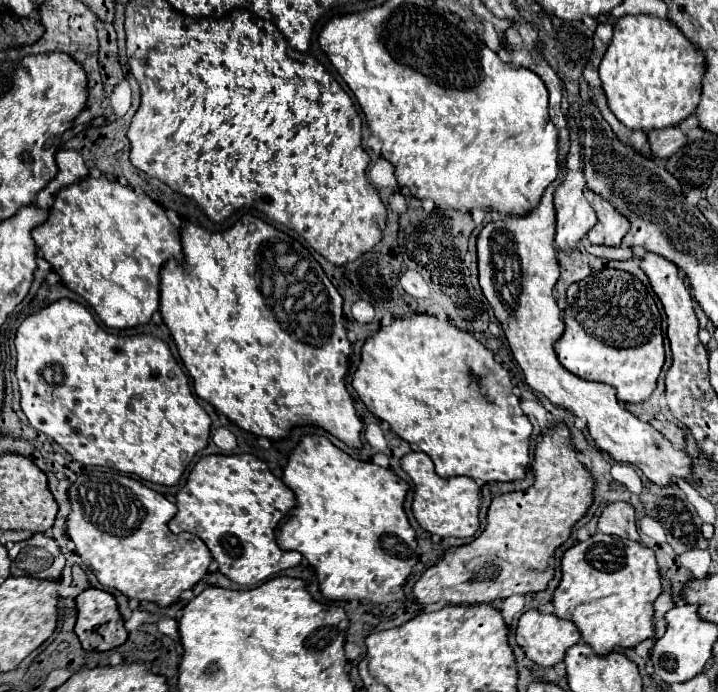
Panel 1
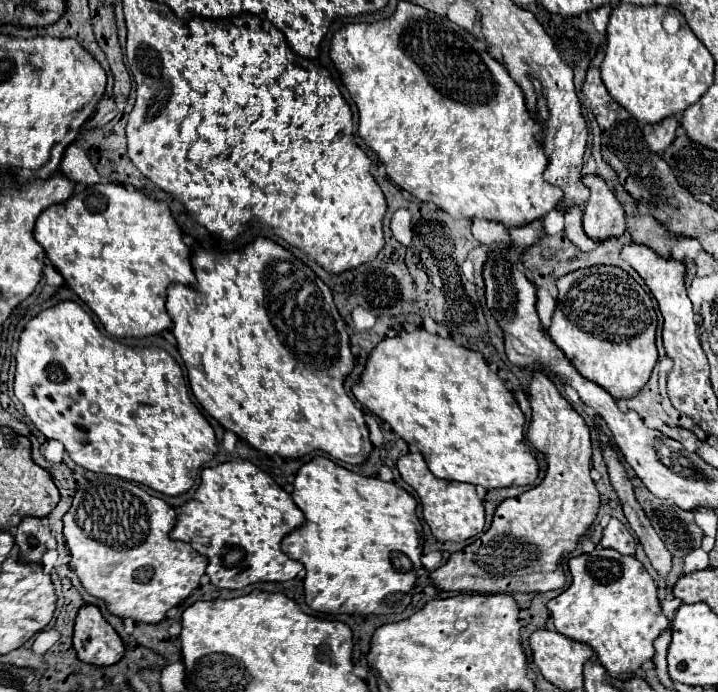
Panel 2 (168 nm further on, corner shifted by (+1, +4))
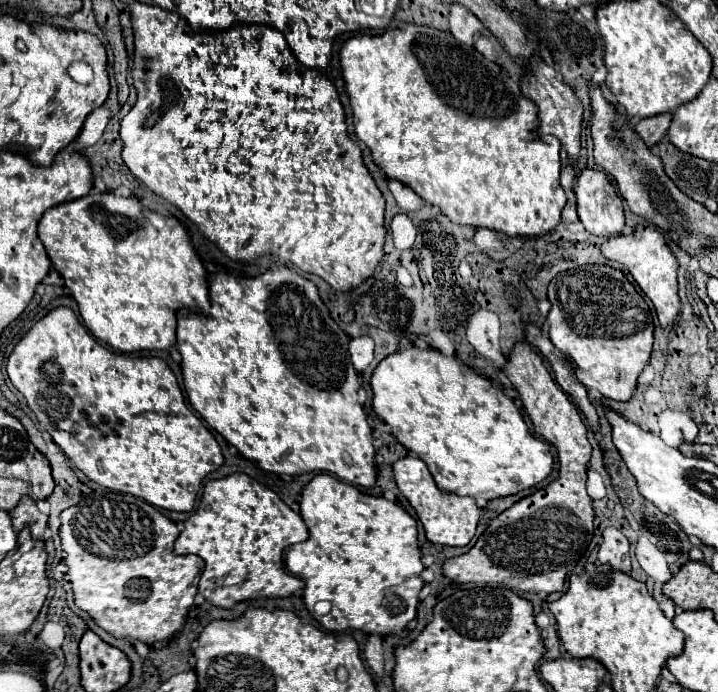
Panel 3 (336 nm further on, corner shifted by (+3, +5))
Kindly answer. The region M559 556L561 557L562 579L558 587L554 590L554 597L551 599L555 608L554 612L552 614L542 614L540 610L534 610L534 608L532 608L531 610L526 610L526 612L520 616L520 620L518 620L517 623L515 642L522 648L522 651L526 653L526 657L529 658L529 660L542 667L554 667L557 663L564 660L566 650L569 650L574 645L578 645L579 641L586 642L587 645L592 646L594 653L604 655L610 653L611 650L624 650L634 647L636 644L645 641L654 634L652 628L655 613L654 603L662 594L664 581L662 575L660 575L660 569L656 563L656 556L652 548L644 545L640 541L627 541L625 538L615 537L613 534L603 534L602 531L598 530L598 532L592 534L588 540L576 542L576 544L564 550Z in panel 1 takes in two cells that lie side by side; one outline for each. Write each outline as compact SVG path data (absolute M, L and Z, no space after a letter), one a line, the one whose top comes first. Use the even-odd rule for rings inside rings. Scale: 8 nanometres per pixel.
M598 530L588 540L576 542L559 556L562 579L551 599L555 608L553 614L564 620L571 620L578 627L581 641L592 646L594 653L604 655L611 650L628 649L654 634L654 603L662 594L664 581L652 548L640 541L627 541Z
M526 610L518 620L516 628L515 642L526 653L535 664L542 667L554 667L557 663L564 660L566 650L578 645L581 635L578 627L575 627L571 620L564 620L552 614L542 614L540 610Z

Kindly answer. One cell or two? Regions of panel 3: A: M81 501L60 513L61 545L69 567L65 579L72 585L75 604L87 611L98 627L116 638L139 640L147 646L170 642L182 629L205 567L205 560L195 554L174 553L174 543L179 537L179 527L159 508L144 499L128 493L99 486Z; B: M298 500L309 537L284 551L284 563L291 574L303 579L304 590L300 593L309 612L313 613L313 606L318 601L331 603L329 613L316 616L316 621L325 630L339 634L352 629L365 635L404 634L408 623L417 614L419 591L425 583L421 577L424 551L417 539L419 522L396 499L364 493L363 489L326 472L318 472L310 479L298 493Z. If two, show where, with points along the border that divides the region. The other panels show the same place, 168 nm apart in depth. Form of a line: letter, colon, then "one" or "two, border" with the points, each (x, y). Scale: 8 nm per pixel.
A: one
B: one

